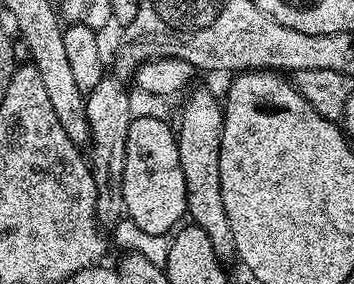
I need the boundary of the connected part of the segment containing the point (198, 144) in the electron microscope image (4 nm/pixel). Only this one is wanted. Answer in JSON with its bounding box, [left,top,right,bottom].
[177,87,236,261]

